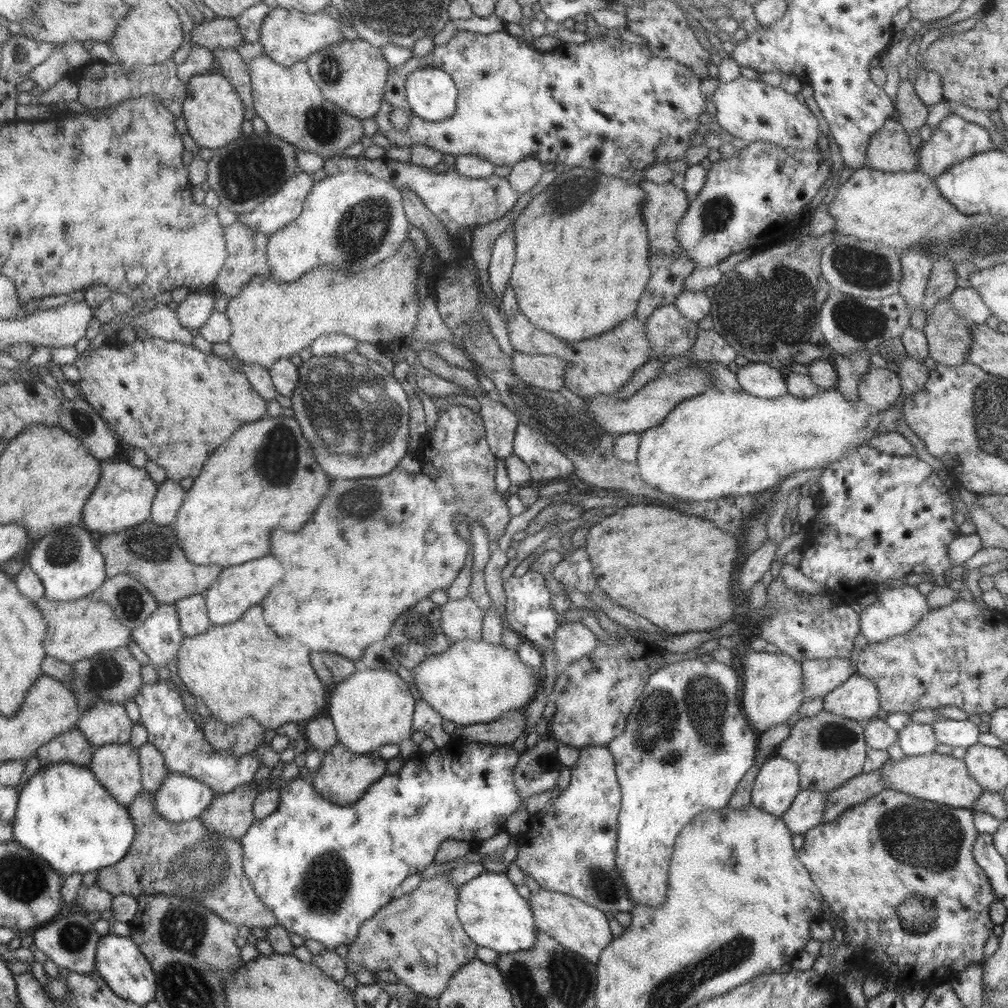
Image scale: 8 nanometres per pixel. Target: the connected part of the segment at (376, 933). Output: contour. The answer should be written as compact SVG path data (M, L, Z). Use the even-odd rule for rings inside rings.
M445 874L436 878L422 879L418 887L410 894L401 894L391 900L382 910L374 915L349 944L346 956L347 974L356 975L361 970L374 973L391 970L399 979L404 980L416 996L440 997L447 991L448 983L466 963L476 959L478 945L464 930L458 915L459 888Z

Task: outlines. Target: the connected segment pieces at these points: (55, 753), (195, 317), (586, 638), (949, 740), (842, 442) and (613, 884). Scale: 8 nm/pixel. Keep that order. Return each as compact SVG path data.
M72 728L43 744L34 755L42 768L60 762L88 766L94 751L95 747L86 740L86 737L78 729Z
M211 290L190 292L176 308L179 322L189 330L202 327L216 311L215 297Z
M571 620L558 629L554 646L556 676L559 677L574 661L590 655L598 647L598 642L596 635L586 625Z
M940 717L931 722L934 736L939 744L948 744L952 748L968 748L978 743L980 730L968 719L952 720Z
M708 387L706 392L699 393L691 399L683 400L680 404L677 404L672 409L672 412L669 412L668 416L665 416L665 419L660 425L656 425L654 428L639 434L639 449L637 459L634 463L636 464L637 472L639 472L644 482L647 482L650 486L656 488L656 490L664 494L669 494L673 496L675 500L681 500L682 502L692 502L693 500L702 502L703 500L736 497L748 493L755 495L757 492L764 492L772 487L780 486L781 482L793 472L814 470L817 468L825 469L828 465L836 462L836 460L840 460L840 457L844 456L844 453L850 452L857 446L866 445L872 437L884 433L877 428L877 416L881 415L883 412L884 410L877 410L875 407L862 402L860 399L858 399L856 403L848 402L837 388L830 388L828 390L822 389L812 398L798 398L788 393L780 398L764 400L756 398L756 396L744 392L742 389L716 390L712 387Z
M607 746L584 747L579 749L577 762L569 769L569 786L561 790L554 802L550 802L548 812L538 820L538 826L530 828L530 834L523 836L525 840L518 841L520 848L514 863L534 878L542 889L576 897L604 913L630 913L635 904L628 894L619 869L615 868L617 818L622 810L622 786L615 773L614 757Z

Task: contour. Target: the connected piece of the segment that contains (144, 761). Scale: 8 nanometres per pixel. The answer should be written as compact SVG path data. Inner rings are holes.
M150 743L138 748L139 761L142 766L143 791L156 793L162 788L162 781L170 772L165 765L165 758L156 746Z

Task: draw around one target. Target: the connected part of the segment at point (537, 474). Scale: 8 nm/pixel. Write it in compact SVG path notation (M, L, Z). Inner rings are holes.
M520 423L516 427L516 434L513 440L513 454L521 458L531 470L532 481L572 479L577 482L575 476L575 465L563 452L560 452L556 445L552 444L543 433L531 428L531 425Z

